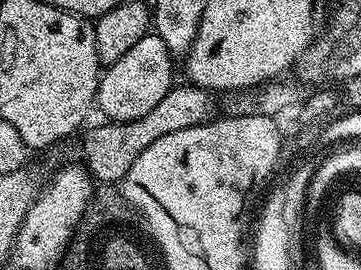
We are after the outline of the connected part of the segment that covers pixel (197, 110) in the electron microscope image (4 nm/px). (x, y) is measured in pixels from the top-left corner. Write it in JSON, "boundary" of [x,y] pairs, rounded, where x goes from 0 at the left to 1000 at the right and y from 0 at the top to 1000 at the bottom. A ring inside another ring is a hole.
{"boundary":[[[535,315],[512,319],[474,322],[465,344],[454,344],[454,363],[443,374],[443,389],[432,389],[432,404],[399,419],[399,433],[377,433],[377,448],[352,456],[294,448],[285,452],[285,470],[260,470],[230,507],[227,574],[238,585],[233,615],[274,681],[277,674],[324,681],[346,663],[366,596],[377,596],[377,581],[388,581],[388,567],[399,567],[399,552],[421,537],[421,522],[443,522],[443,507],[465,507],[465,493],[499,493],[499,478],[560,470],[596,437],[596,341]]]}

